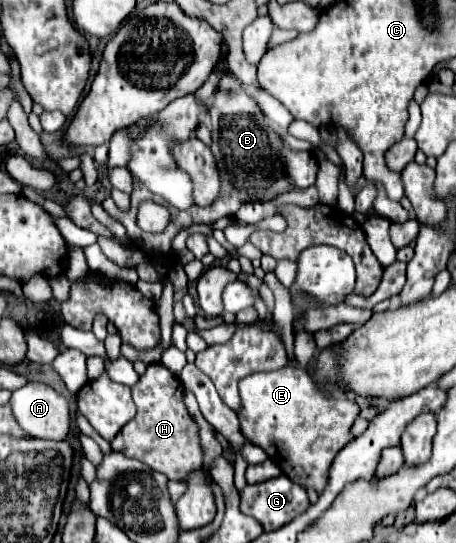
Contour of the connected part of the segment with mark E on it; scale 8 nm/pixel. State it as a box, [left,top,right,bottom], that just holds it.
[238,367,360,493]

